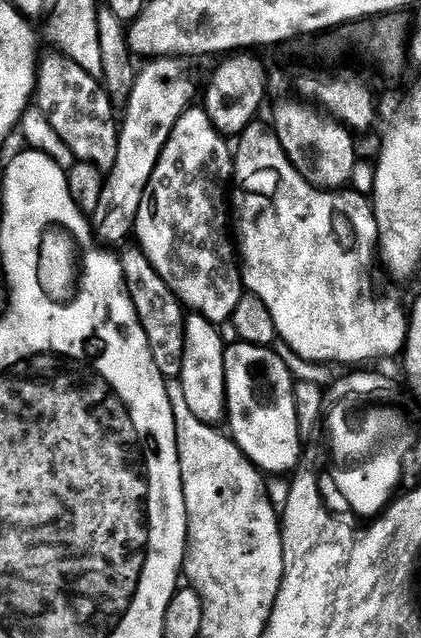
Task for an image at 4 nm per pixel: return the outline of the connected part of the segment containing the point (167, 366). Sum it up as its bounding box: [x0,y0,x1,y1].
[121,247,186,378]

